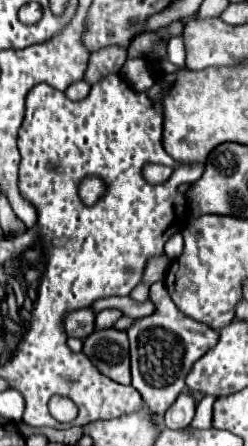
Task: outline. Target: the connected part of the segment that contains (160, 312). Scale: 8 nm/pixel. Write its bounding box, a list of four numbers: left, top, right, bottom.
[127,282,219,414]

